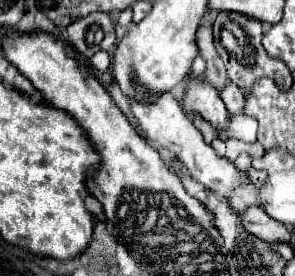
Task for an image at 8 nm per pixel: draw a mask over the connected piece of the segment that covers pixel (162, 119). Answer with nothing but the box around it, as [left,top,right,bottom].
[130,93,246,197]

